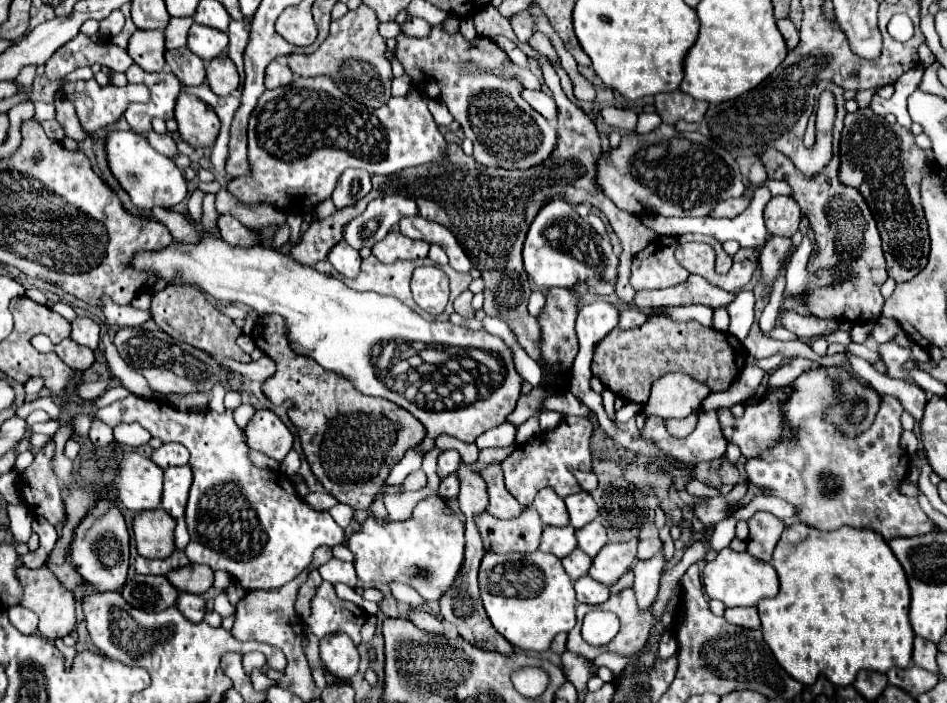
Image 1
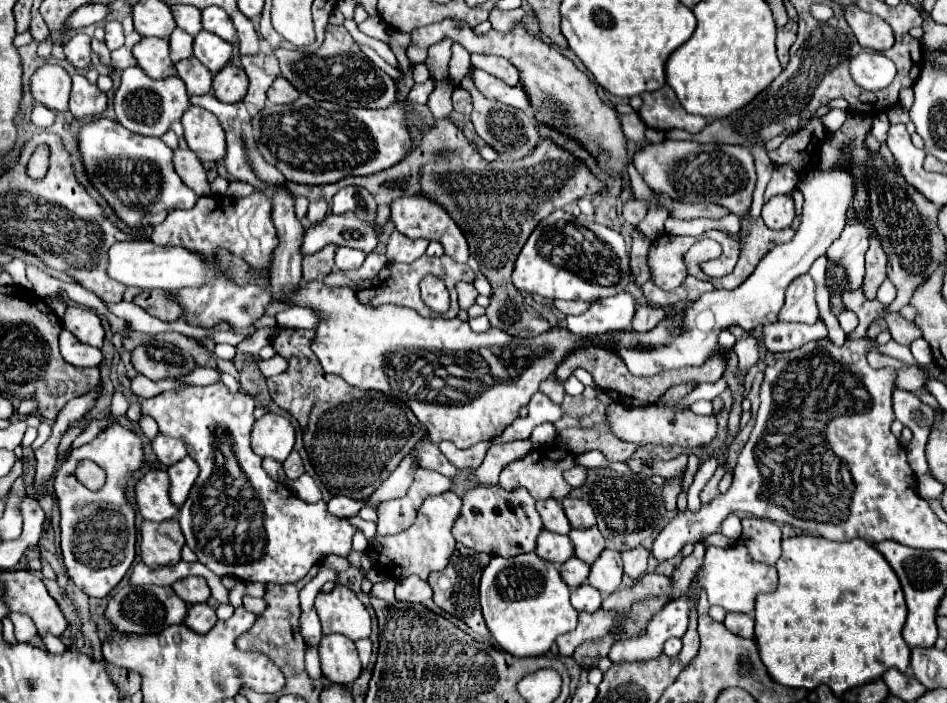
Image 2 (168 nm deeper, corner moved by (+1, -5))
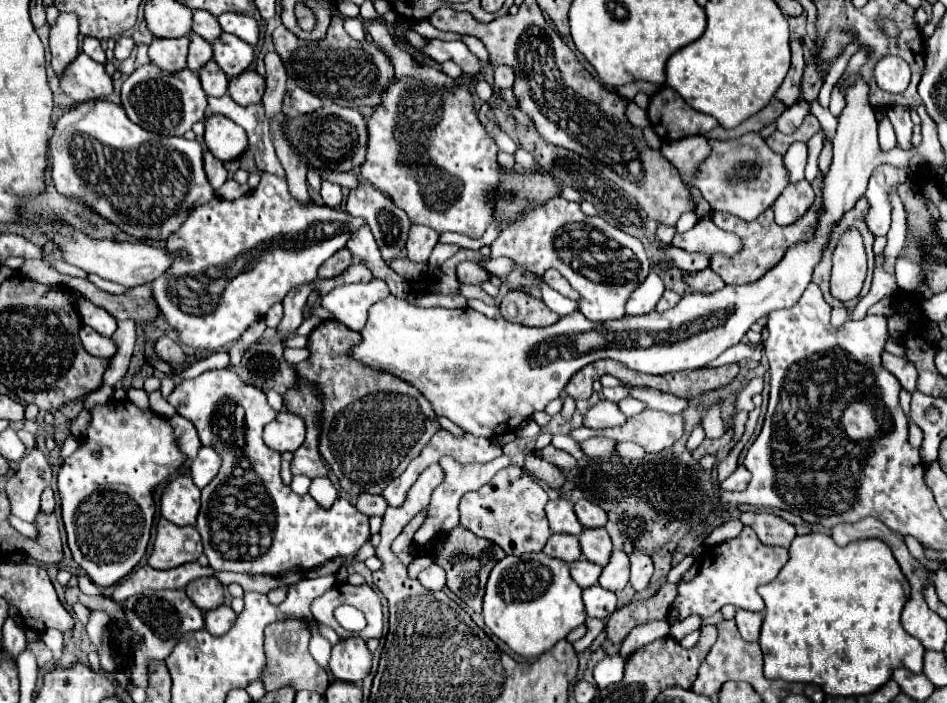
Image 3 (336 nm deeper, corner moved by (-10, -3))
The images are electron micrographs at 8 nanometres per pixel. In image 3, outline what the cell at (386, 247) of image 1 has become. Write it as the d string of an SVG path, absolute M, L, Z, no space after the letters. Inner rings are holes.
M414 224L410 230L410 236L408 236L408 242L406 242L406 256L412 262L426 264L436 242L438 242L438 232L434 232L428 226Z

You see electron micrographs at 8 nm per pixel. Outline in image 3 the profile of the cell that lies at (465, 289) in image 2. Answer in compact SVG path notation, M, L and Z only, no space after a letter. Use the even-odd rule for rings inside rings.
M460 262L458 264L458 280L462 284L480 284L480 282L488 280L488 272L482 270L474 262Z

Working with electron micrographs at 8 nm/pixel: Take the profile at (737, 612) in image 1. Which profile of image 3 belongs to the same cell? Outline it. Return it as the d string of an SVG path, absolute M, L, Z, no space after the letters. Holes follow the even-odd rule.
M736 610L736 624L746 642L758 642L762 628L762 614L750 610Z

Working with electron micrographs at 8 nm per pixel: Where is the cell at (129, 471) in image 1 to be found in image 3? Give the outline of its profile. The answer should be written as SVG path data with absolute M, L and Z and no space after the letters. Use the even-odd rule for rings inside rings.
M178 476L162 494L160 512L176 526L194 526L200 510L200 488L188 476Z

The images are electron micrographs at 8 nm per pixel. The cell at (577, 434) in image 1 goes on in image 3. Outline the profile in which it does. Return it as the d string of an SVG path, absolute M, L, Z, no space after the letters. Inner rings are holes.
M534 452L526 458L524 468L530 470L530 472L532 472L534 476L538 476L540 480L544 480L544 482L546 482L548 486L552 486L552 488L560 488L560 486L564 484L564 476L560 474L560 470L554 468L552 464L544 462L542 458L538 458Z

